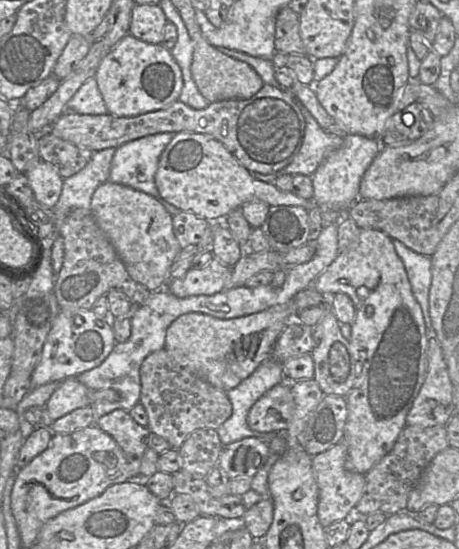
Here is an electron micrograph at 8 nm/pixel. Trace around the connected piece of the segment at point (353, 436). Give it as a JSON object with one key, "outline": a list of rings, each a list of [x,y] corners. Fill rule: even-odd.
{"outline":[[[362,228],[360,229],[356,239],[345,249],[339,252],[334,261],[321,273],[318,275],[316,280],[313,282],[312,287],[323,294],[324,296],[332,296],[336,293],[345,293],[348,295],[354,303],[356,308],[356,317],[354,322],[351,324],[351,338],[349,342],[356,351],[357,360],[357,377],[354,380],[354,384],[350,391],[345,396],[347,403],[348,415],[344,427],[343,441],[347,447],[347,459],[345,462],[345,468],[351,472],[366,474],[373,466],[375,466],[395,445],[395,442],[401,433],[402,429],[407,425],[406,417],[409,410],[412,407],[414,399],[417,397],[424,381],[426,378],[428,370],[428,336],[426,325],[423,317],[423,312],[420,304],[414,297],[411,289],[411,284],[409,282],[406,269],[401,258],[396,253],[393,239],[390,238],[384,232],[378,229],[372,228]],[[360,286],[367,286],[371,288],[371,295],[367,298],[360,298],[357,294],[357,290]],[[372,306],[374,308],[373,315],[368,317],[365,313],[366,307]]]}

